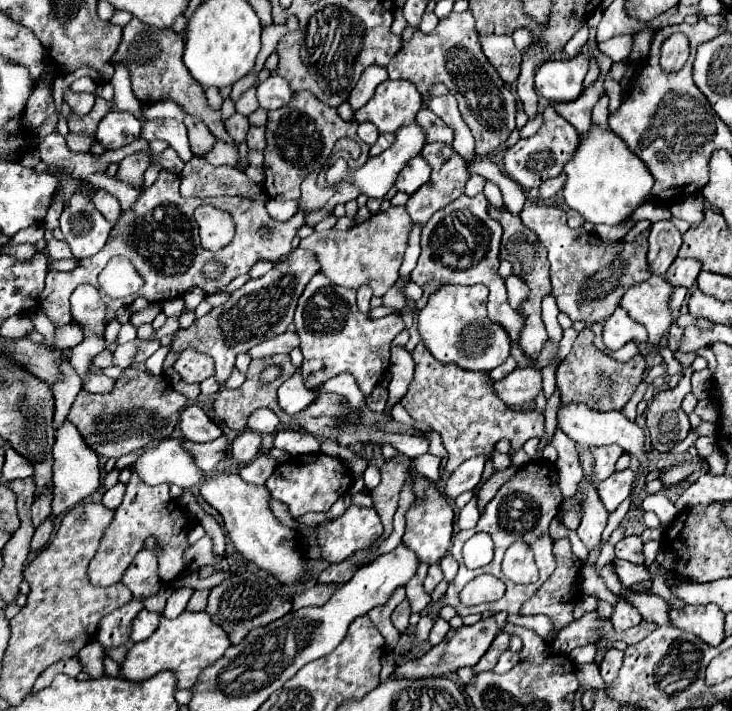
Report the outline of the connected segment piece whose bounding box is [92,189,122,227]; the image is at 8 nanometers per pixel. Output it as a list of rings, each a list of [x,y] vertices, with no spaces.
[[[98,189],[96,191],[96,195],[94,195],[94,205],[96,205],[96,209],[106,217],[106,219],[110,219],[112,221],[112,227],[118,223],[118,217],[120,217],[120,203],[118,203],[118,199],[116,197],[112,197],[110,193],[106,193],[106,191],[102,191],[102,189]]]

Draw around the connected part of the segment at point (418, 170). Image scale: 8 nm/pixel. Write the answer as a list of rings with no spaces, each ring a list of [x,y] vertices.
[[[418,155],[414,161],[408,161],[406,167],[402,169],[402,173],[398,173],[396,179],[396,189],[404,191],[404,193],[414,193],[420,189],[420,185],[424,185],[430,177],[430,165],[426,163],[426,159],[422,155]]]

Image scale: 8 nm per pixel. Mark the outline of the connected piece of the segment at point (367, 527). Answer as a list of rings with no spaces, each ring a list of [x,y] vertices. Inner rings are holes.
[[[350,505],[348,511],[318,527],[318,543],[328,563],[340,563],[356,549],[364,549],[382,535],[382,521],[374,507]]]

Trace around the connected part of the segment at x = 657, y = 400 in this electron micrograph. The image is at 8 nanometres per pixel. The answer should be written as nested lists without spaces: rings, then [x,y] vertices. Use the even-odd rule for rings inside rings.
[[[692,365],[686,367],[680,375],[680,383],[674,389],[656,393],[654,399],[648,403],[646,425],[648,425],[650,441],[652,447],[662,455],[668,455],[670,449],[678,441],[686,439],[690,431],[690,421],[688,415],[680,409],[680,401],[686,393],[690,393],[692,373],[694,373]]]

